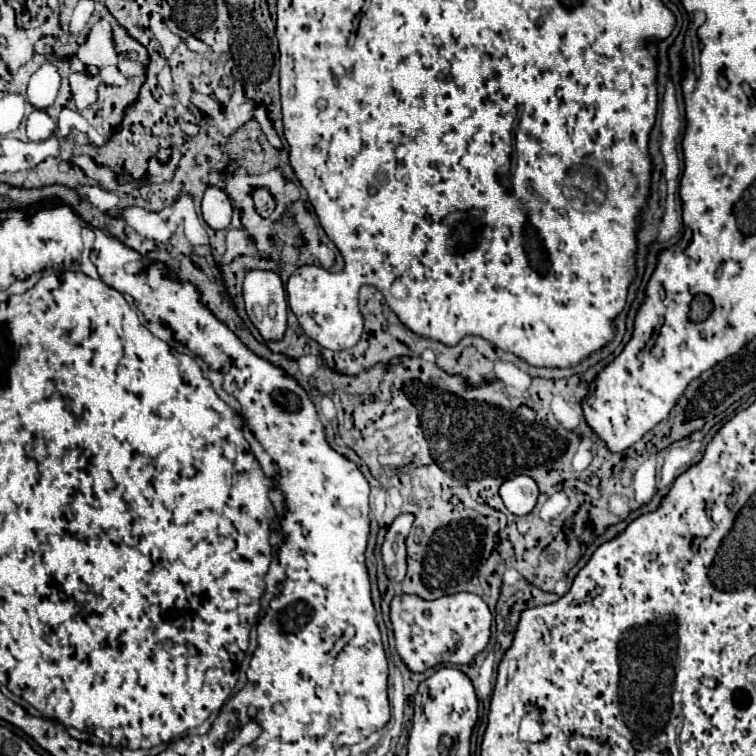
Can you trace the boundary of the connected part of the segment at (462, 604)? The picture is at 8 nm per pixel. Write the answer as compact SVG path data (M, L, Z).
M397 593L391 603L391 623L397 643L395 649L413 673L439 663L469 663L485 649L491 619L487 603L475 593L455 593L435 601L421 599L419 595Z

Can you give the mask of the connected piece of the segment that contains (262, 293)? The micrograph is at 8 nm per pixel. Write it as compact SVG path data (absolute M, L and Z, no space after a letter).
M255 271L245 277L243 297L247 315L263 339L281 339L285 333L285 289L277 271Z

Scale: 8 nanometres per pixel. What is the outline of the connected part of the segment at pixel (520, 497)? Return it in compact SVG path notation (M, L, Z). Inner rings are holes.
M517 475L503 481L503 485L499 487L499 495L511 513L527 515L537 503L539 489L529 475Z

